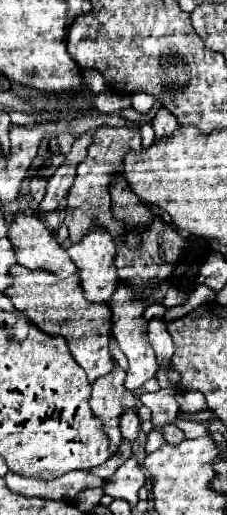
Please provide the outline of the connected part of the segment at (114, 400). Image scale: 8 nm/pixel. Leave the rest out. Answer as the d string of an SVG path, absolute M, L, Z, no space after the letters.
M114 364L112 372L106 376L100 376L96 382L92 382L92 396L90 406L92 412L104 422L104 430L110 438L110 450L116 452L122 440L122 434L118 430L118 418L124 410L134 408L136 400L130 390L124 386L126 372Z

